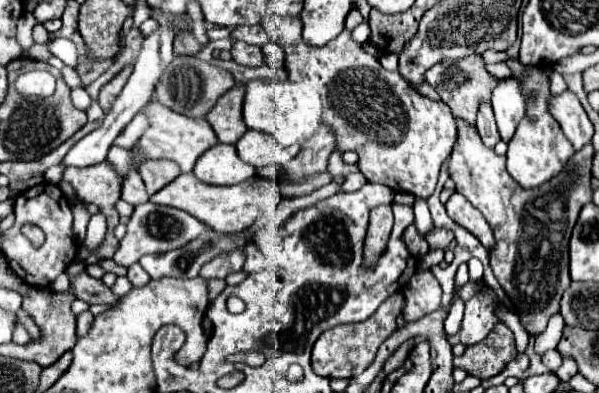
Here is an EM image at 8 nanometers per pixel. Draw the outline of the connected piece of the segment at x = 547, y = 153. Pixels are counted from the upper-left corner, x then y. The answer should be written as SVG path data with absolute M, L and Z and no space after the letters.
M505 60L505 64L511 68L511 74L515 74L521 82L521 90L527 92L527 112L523 120L519 122L515 136L509 142L507 150L507 172L519 182L523 188L537 188L539 184L545 184L547 180L555 178L567 164L567 160L575 154L573 144L563 136L563 130L559 128L559 122L549 112L549 74L545 68L535 68L529 64L521 64L521 60Z

